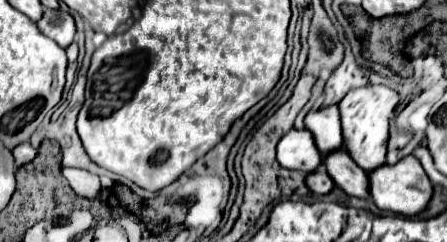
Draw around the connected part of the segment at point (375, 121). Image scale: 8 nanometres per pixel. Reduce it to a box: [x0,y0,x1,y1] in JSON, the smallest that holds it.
[339,86,399,172]

